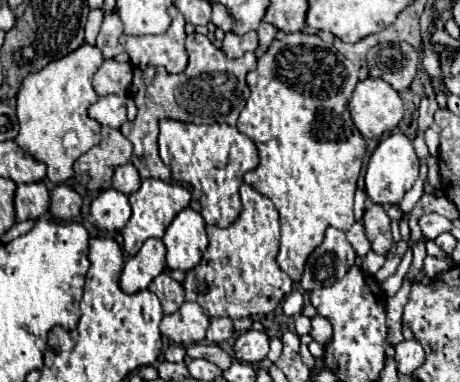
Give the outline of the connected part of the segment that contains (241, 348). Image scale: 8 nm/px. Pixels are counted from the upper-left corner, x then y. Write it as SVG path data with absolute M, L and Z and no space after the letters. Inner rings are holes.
M246 330L234 342L234 358L246 364L260 364L268 354L268 336L266 332Z

